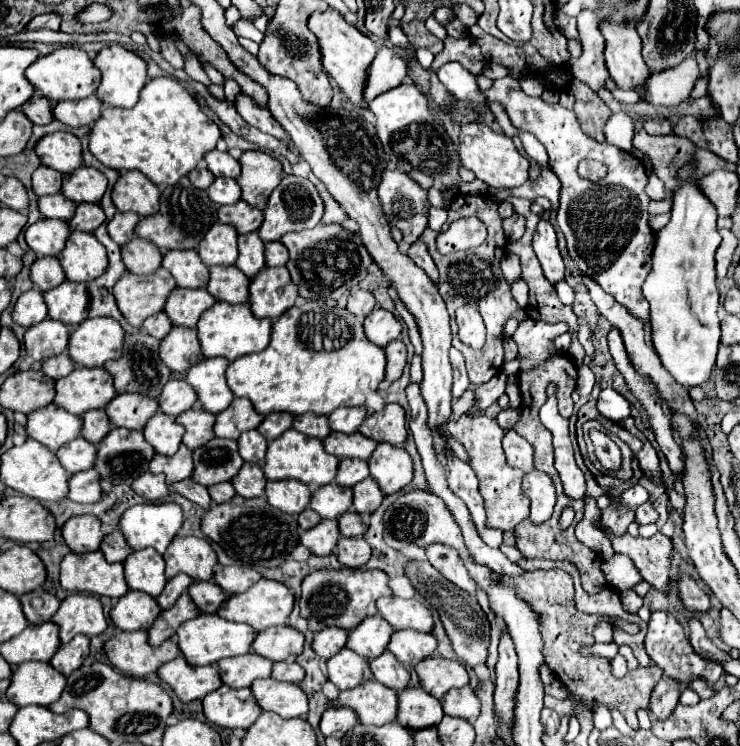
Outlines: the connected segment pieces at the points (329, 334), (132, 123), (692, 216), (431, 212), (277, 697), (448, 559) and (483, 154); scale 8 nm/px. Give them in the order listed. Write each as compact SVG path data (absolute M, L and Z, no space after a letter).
M310 300L300 308L290 308L272 324L272 336L266 350L230 362L226 370L226 382L234 396L250 398L254 410L262 416L270 412L288 412L294 416L314 412L328 416L340 406L362 406L366 390L376 390L384 380L384 366L384 350L364 336L360 318L352 316L346 308L338 308L334 300L328 300L328 304L316 304Z
M152 78L134 108L104 108L90 132L90 152L118 172L140 170L156 186L176 184L192 172L206 152L216 148L220 128L200 110L198 102L172 78Z
M692 164L680 170L680 180L684 184L674 190L672 220L656 232L652 272L642 288L644 298L650 304L654 348L664 368L686 388L702 386L716 366L720 344L720 298L716 288L714 254L722 240L716 228L716 210L708 198L702 196L698 184L690 176Z
M430 207L428 210L428 227L434 231L440 231L447 221L447 211L443 208Z
M264 678L254 680L250 690L262 710L276 712L282 718L306 718L308 714L308 700L298 684Z
M430 544L426 546L426 556L430 560L430 564L452 584L456 584L458 588L474 594L476 592L476 582L470 578L462 558L458 556L458 552L446 544Z
M482 122L462 126L462 130L460 130L460 152L458 154L460 154L460 164L464 168L472 170L476 174L476 178L486 182L490 188L516 188L528 180L530 160L524 158L516 150L512 138L492 132Z

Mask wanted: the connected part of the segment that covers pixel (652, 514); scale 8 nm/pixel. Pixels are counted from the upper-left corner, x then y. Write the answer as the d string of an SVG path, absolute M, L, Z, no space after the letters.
M644 502L642 506L636 508L636 520L638 520L638 524L652 524L658 520L658 512L654 510L654 506L650 502Z

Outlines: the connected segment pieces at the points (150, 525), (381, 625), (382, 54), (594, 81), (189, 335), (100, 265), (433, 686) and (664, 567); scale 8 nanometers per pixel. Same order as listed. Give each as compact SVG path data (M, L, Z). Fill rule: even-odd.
M174 502L166 504L138 504L128 508L118 522L132 550L152 546L162 554L182 526L182 508Z
M376 614L376 616L366 618L364 622L360 622L360 624L348 634L346 646L348 646L352 652L356 652L358 656L362 656L362 658L366 658L366 660L372 660L372 658L380 656L380 654L386 650L392 632L394 632L394 628L392 628L384 618L380 618L380 616Z
M382 46L374 58L374 62L368 68L366 86L364 86L364 100L370 102L382 92L388 92L390 88L396 88L406 78L406 62L398 52L392 48Z
M582 10L576 20L584 52L580 58L572 58L568 68L576 80L598 92L604 88L604 82L610 76L604 64L604 36L598 30L598 16L594 10Z
M176 326L168 336L160 342L160 360L172 370L172 372L186 372L192 368L192 364L202 360L200 342L196 336L196 330Z
M72 232L58 258L66 278L82 284L88 284L100 276L108 264L104 246L96 240L94 234L86 232Z
M438 656L420 660L414 666L414 670L420 678L420 686L436 698L442 698L450 688L466 686L470 680L468 672L464 670L462 664L458 664L454 660L438 658Z
M606 530L612 548L616 554L628 556L634 566L638 568L640 576L654 588L668 592L668 572L670 572L670 554L672 554L672 540L664 534L656 534L652 538L634 538L630 534L614 536Z

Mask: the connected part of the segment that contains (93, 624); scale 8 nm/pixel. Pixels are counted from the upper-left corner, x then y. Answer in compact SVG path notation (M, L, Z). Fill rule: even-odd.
M70 594L64 598L52 620L60 628L62 644L70 642L76 634L96 636L108 626L100 600L88 594Z

